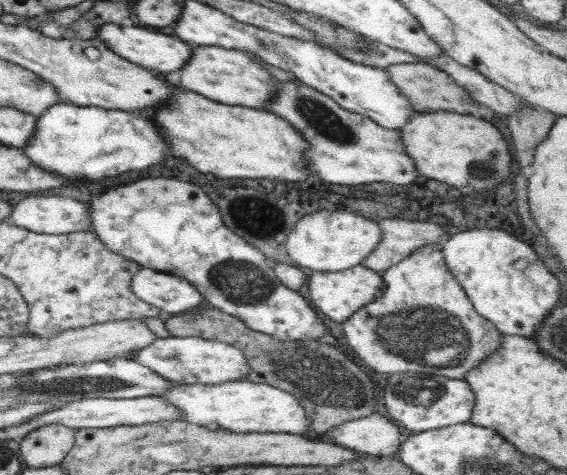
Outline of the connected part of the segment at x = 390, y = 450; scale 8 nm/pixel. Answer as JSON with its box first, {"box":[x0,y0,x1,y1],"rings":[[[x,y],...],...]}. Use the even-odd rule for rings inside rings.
{"box":[327,412,404,458],"rings":[[[374,412],[364,418],[333,426],[327,440],[360,454],[394,458],[404,438],[398,424]]]}

